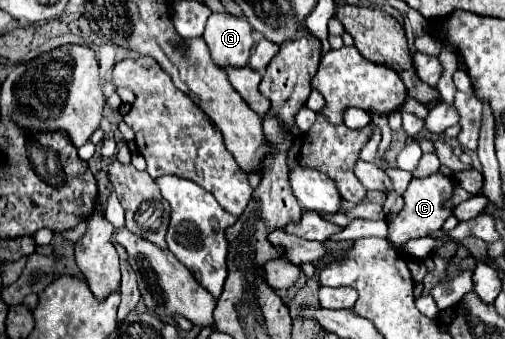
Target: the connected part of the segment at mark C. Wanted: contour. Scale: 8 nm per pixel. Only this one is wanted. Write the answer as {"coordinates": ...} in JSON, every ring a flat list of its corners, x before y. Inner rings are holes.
{"coordinates":[[436,172,432,176,426,178,412,178,406,192,404,192,404,208,388,222,388,244,392,250,398,252,398,256,410,256,406,252,406,242,414,240,414,238,426,238,432,236,432,232,440,230,442,224,446,222,448,216,452,216,452,208,448,208,446,204,450,202,454,192,454,180]]}

